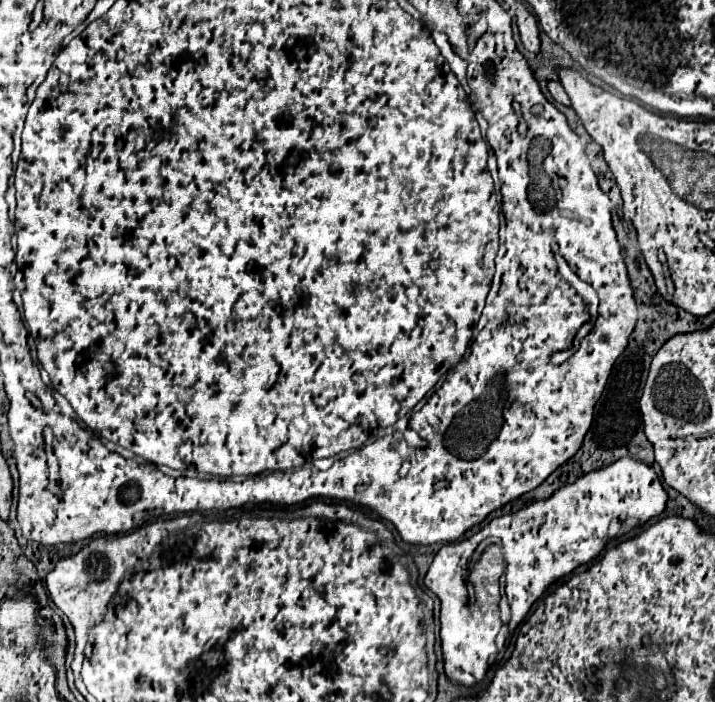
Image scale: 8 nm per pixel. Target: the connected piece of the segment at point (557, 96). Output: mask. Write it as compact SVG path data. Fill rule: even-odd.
M548 82L548 90L550 90L550 94L552 94L552 98L556 100L556 102L560 102L560 104L564 104L564 106L570 106L570 98L568 94L564 92L564 88L562 88L562 84L560 82Z

